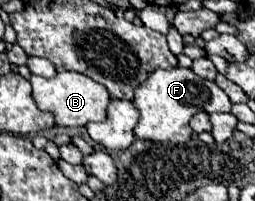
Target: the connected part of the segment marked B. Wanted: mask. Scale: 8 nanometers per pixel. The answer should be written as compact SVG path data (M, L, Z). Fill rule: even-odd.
M59 72L53 78L31 76L29 82L33 86L33 98L37 106L53 112L57 126L85 126L89 122L103 122L103 118L107 118L107 104L111 100L109 90L89 76L79 72Z

